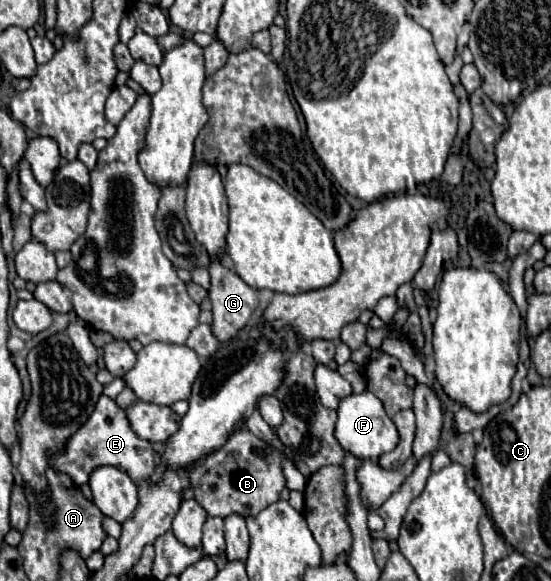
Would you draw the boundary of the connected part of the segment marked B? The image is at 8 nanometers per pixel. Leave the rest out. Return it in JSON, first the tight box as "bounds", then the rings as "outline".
{"bounds":[189,428,285,518],"outline":[[[241,428],[231,434],[221,450],[189,472],[189,482],[195,492],[195,500],[205,508],[207,516],[227,518],[231,514],[241,514],[247,518],[279,500],[281,490],[285,488],[281,462],[283,454],[279,454],[275,446],[257,438],[247,428]]]}

